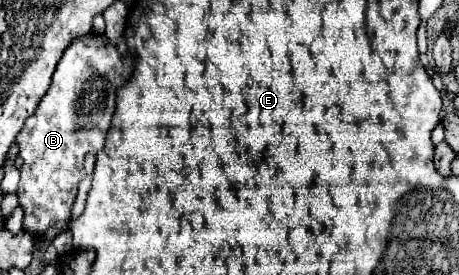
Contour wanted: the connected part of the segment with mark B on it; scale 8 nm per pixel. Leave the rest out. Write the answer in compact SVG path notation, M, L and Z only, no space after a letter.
M103 34L73 40L57 64L51 88L17 134L19 158L23 160L17 190L19 204L25 210L23 228L33 232L39 244L49 226L71 218L77 186L85 178L83 160L89 152L97 154L103 148L115 112L115 92L129 80L133 66L133 56L127 54L121 58L117 48Z

